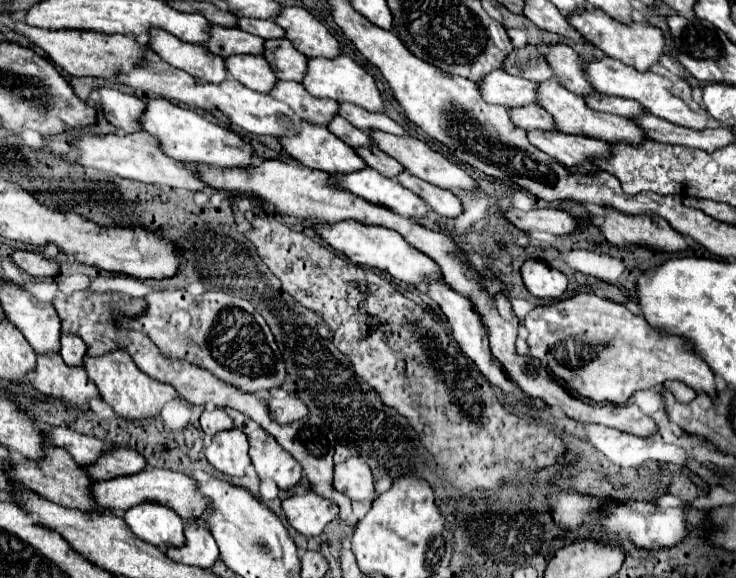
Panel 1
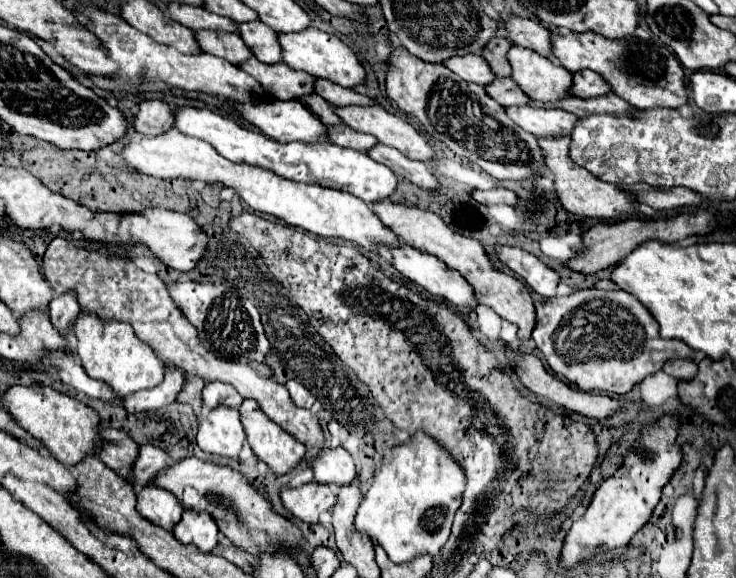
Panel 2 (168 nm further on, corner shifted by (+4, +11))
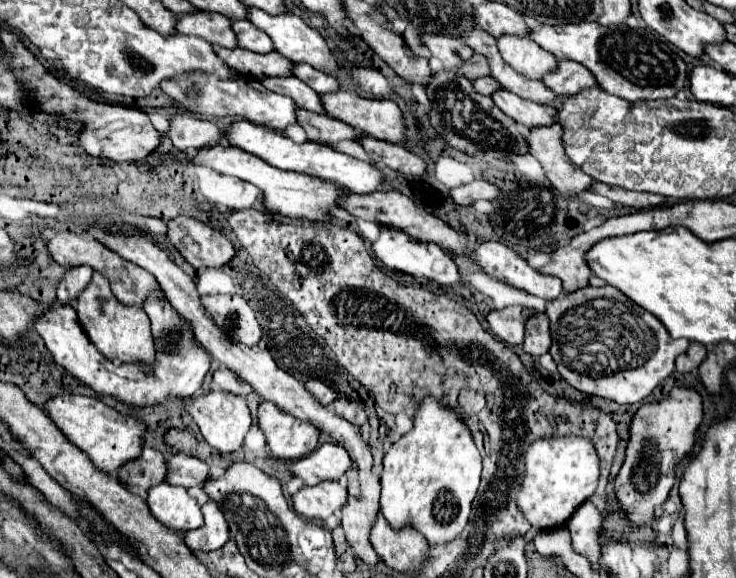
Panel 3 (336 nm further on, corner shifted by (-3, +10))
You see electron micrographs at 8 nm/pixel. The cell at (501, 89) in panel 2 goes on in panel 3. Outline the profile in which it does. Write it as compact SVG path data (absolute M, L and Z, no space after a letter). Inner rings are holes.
M483 76L483 78L473 80L473 88L475 88L479 94L489 96L489 94L493 94L495 90L499 90L501 86L499 86L499 82L495 82L495 78L491 78L491 76Z

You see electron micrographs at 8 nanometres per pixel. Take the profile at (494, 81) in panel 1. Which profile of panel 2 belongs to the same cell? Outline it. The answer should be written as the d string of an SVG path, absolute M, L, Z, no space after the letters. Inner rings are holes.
M464 55L464 57L450 57L444 61L444 65L456 73L458 77L462 77L464 81L470 83L478 83L482 87L490 85L496 75L492 73L492 69L488 69L488 63L484 61L484 57L480 55Z

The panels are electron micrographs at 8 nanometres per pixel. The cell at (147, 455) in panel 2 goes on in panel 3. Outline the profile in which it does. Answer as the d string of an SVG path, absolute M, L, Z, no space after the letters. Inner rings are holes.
M175 454L169 462L167 462L167 482L173 486L183 486L183 488L191 488L191 486L199 486L203 488L205 482L211 478L209 466L195 458L195 456L187 456L187 454Z

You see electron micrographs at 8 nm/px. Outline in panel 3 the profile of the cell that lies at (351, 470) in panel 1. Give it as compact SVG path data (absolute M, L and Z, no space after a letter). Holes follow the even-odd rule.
M323 444L315 452L291 462L287 468L293 476L301 478L307 486L321 480L339 480L351 466L347 450L339 444Z

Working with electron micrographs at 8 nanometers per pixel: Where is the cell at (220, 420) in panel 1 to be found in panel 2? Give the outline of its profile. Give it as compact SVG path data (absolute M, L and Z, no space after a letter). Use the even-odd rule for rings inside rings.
M212 381L212 383L206 383L206 387L202 391L202 405L208 409L214 409L216 405L238 407L242 401L244 399L238 395L238 391L228 383Z

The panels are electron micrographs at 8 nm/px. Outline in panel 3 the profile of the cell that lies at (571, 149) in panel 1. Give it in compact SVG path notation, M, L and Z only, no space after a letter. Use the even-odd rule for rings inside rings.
M495 90L491 94L495 106L503 110L507 116L511 116L515 122L535 128L535 126L549 126L551 122L557 122L557 112L553 106L543 106L525 98L517 98L517 94L511 94L509 90Z

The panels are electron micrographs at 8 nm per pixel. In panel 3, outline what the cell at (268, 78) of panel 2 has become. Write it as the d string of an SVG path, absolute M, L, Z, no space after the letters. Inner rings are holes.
M213 46L215 54L231 68L247 74L249 78L267 78L267 76L291 76L291 62L279 52L257 54L243 48L221 48Z

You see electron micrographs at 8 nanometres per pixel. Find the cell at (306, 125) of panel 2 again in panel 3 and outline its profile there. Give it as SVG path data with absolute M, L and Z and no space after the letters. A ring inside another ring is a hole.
M231 68L231 78L227 80L215 78L215 74L203 74L201 70L195 70L191 74L179 74L175 78L167 78L159 84L159 88L169 98L173 98L177 106L189 108L189 112L193 114L215 116L215 118L239 116L253 124L267 126L271 130L285 130L287 124L295 124L295 102L291 98L265 90L261 82L251 80L233 68Z

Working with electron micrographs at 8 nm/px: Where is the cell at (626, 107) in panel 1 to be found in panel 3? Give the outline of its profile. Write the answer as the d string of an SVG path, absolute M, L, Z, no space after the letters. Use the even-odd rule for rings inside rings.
M557 60L555 70L543 76L541 82L561 96L573 96L579 90L597 84L593 74L583 64L573 62L573 60Z

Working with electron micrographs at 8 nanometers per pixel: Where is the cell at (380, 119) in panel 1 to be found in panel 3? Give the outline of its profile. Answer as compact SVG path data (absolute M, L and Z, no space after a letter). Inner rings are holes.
M297 62L293 64L293 76L297 76L299 80L303 80L309 88L313 88L317 94L327 94L327 92L335 92L339 88L337 80L325 72L319 72L315 70L313 66L309 64L303 64L303 62Z

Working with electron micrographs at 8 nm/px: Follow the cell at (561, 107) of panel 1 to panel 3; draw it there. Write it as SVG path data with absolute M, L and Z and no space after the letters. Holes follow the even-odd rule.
M507 34L503 38L497 38L497 48L509 66L533 80L551 72L557 64L557 60L547 50L529 38L515 38Z

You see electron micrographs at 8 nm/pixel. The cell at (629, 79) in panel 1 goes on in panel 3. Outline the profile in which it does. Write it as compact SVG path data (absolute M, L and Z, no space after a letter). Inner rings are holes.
M581 22L567 26L537 26L531 28L527 36L555 58L567 58L587 66L603 90L629 102L673 98L687 80L687 66L681 56L651 28L631 30L625 24L599 26L597 22Z

